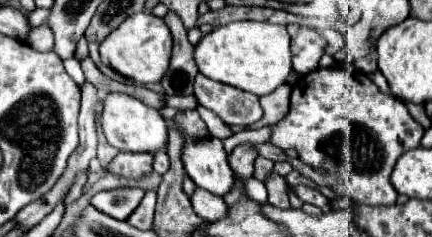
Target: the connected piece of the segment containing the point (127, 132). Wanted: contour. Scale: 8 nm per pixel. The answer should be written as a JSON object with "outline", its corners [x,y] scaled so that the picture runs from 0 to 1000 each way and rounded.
{"outline":[[[255,392],[241,418],[236,544],[241,544],[250,603],[278,637],[361,646],[361,637],[384,629],[384,603],[389,603],[389,536],[375,485],[361,460],[333,443],[329,426],[315,426],[315,409],[296,409],[278,392]]]}

